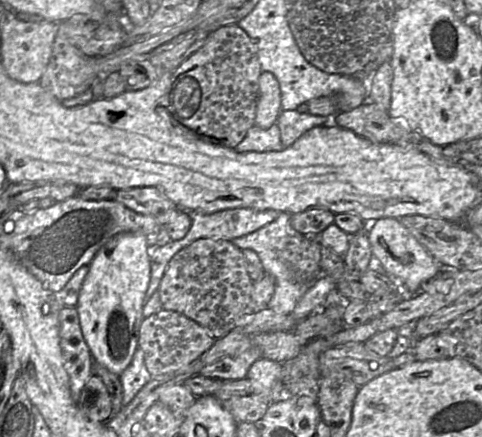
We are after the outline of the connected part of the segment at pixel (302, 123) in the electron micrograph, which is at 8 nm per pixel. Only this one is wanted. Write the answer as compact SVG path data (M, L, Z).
M297 110L282 111L276 124L283 147L290 147L300 136L316 126L338 126L335 116L314 116Z

